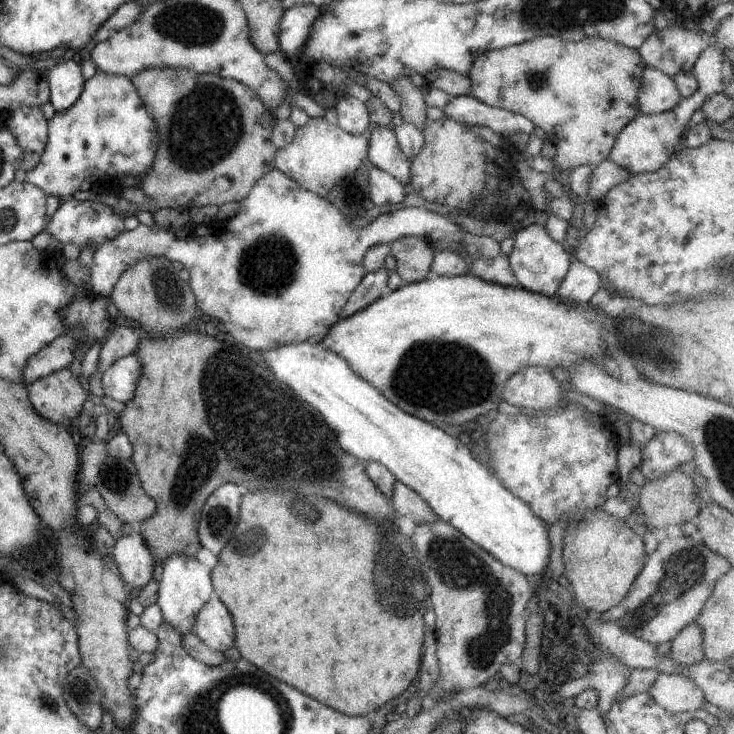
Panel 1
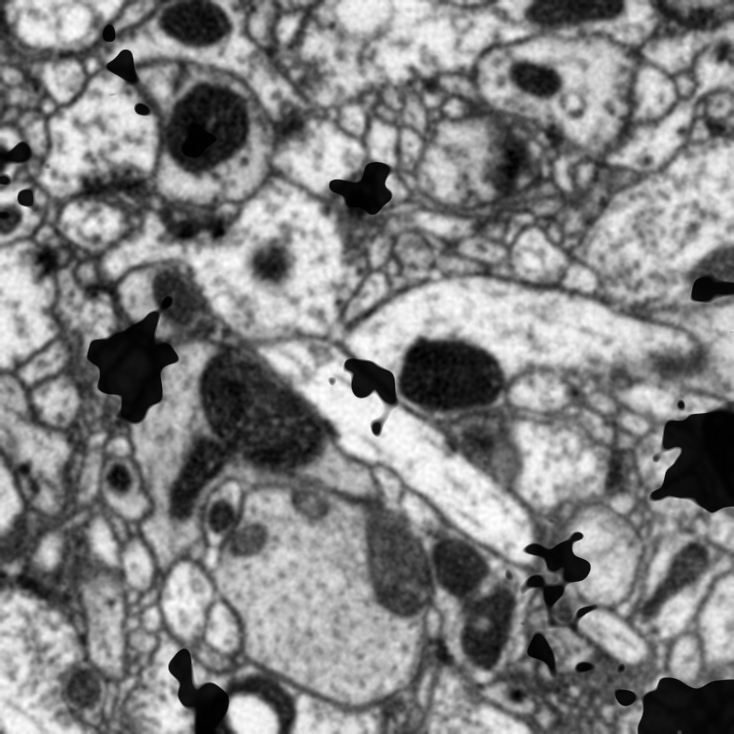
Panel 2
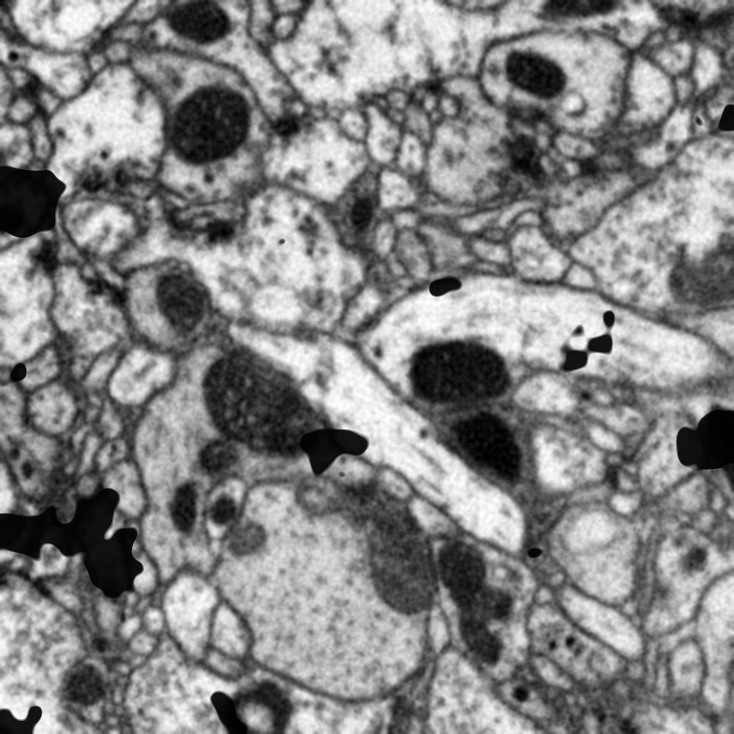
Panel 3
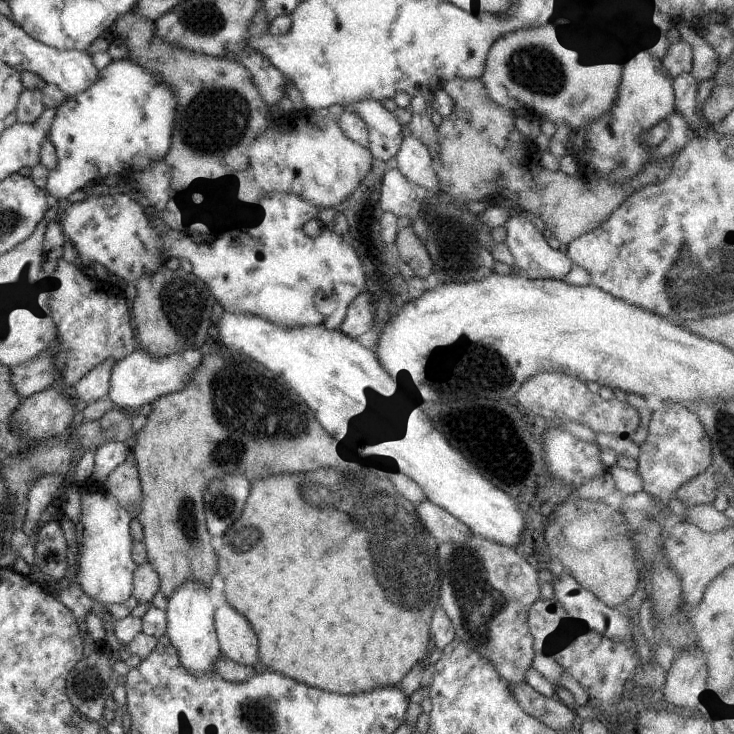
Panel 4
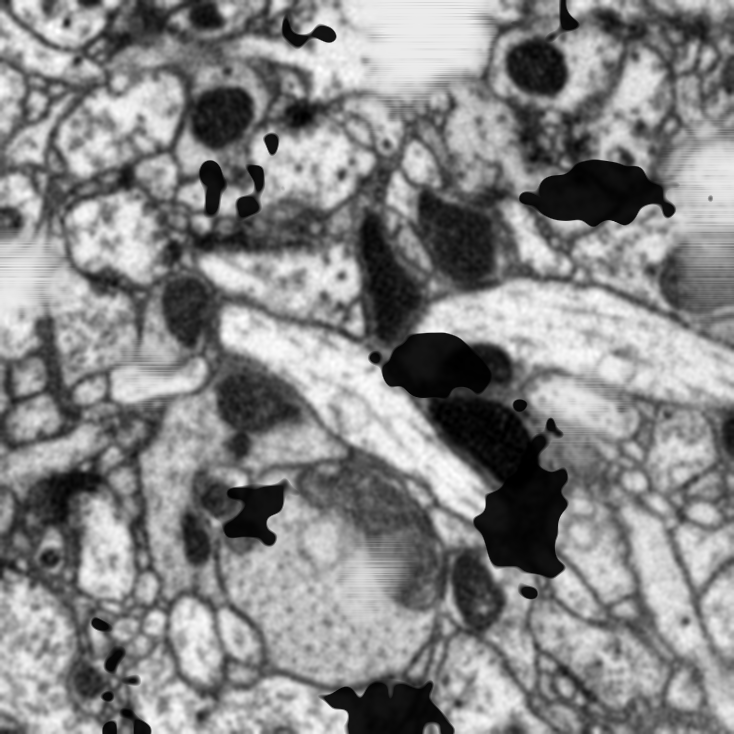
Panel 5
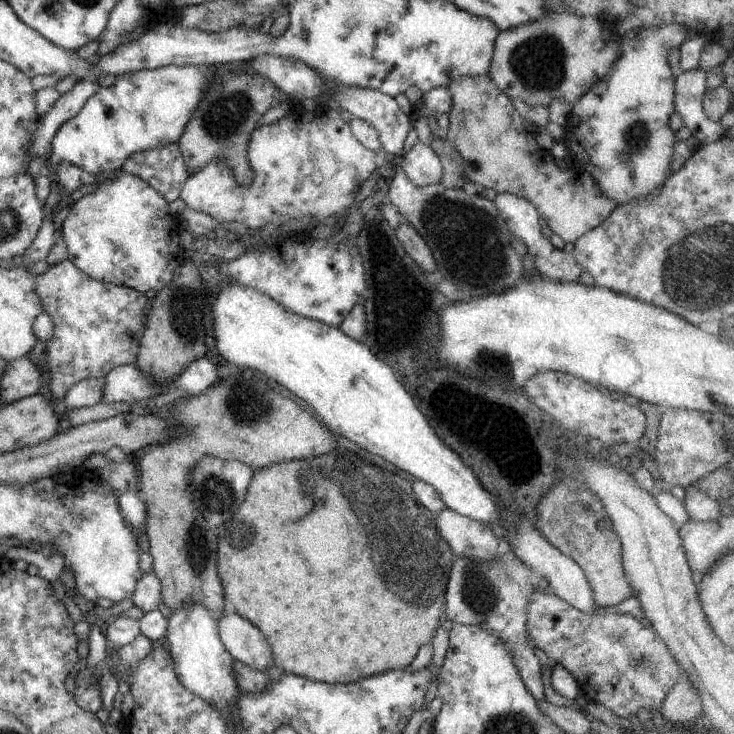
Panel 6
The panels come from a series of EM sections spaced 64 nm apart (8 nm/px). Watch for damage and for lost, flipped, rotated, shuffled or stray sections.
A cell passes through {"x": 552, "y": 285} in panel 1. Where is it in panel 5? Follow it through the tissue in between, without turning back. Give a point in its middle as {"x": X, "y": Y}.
{"x": 531, "y": 248}

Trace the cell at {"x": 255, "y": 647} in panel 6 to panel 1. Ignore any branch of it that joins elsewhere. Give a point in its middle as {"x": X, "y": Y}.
{"x": 214, "y": 627}

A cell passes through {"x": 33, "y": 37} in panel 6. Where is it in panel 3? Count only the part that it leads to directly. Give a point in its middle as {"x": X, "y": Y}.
{"x": 67, "y": 74}

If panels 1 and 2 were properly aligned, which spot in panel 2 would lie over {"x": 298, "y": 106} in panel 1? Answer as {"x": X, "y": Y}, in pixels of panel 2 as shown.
{"x": 298, "y": 106}

